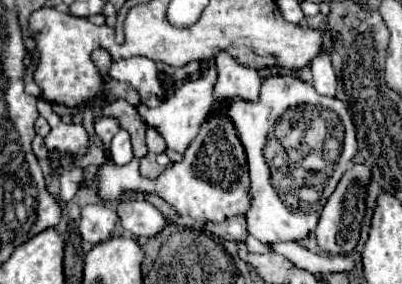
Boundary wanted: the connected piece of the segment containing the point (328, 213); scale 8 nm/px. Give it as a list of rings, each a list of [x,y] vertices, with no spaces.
[[[363,162],[353,164],[351,168],[347,168],[347,172],[339,180],[335,192],[329,196],[329,200],[321,212],[319,224],[315,228],[319,246],[323,250],[327,250],[329,254],[349,254],[357,246],[359,234],[361,234],[361,224],[365,218],[365,200],[367,200],[369,184],[371,184],[371,170]]]

